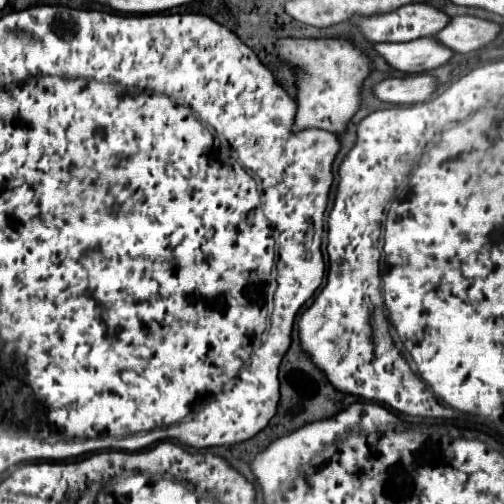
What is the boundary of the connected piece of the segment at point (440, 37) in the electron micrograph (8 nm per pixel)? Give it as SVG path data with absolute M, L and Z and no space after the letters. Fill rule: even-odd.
M456 16L436 32L432 38L438 40L442 46L450 48L452 52L474 52L488 42L492 42L500 32L500 26L482 18L474 16Z

